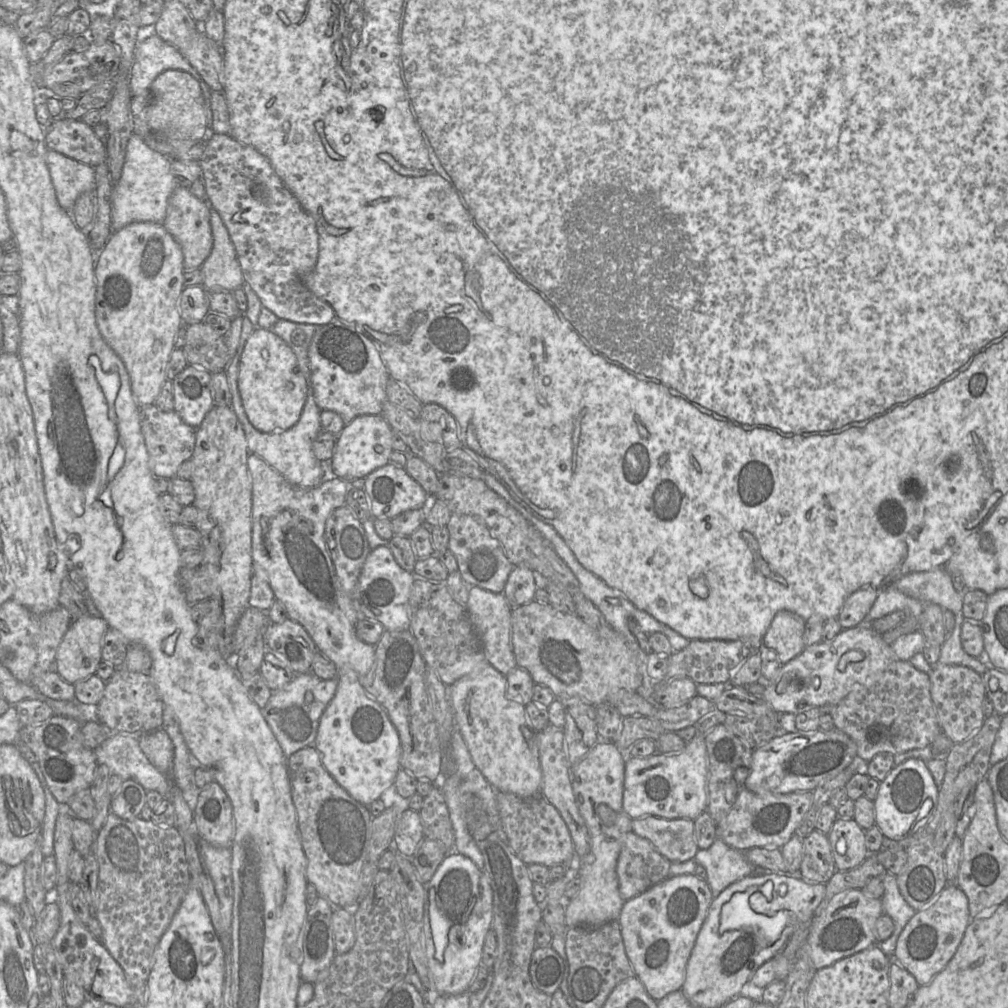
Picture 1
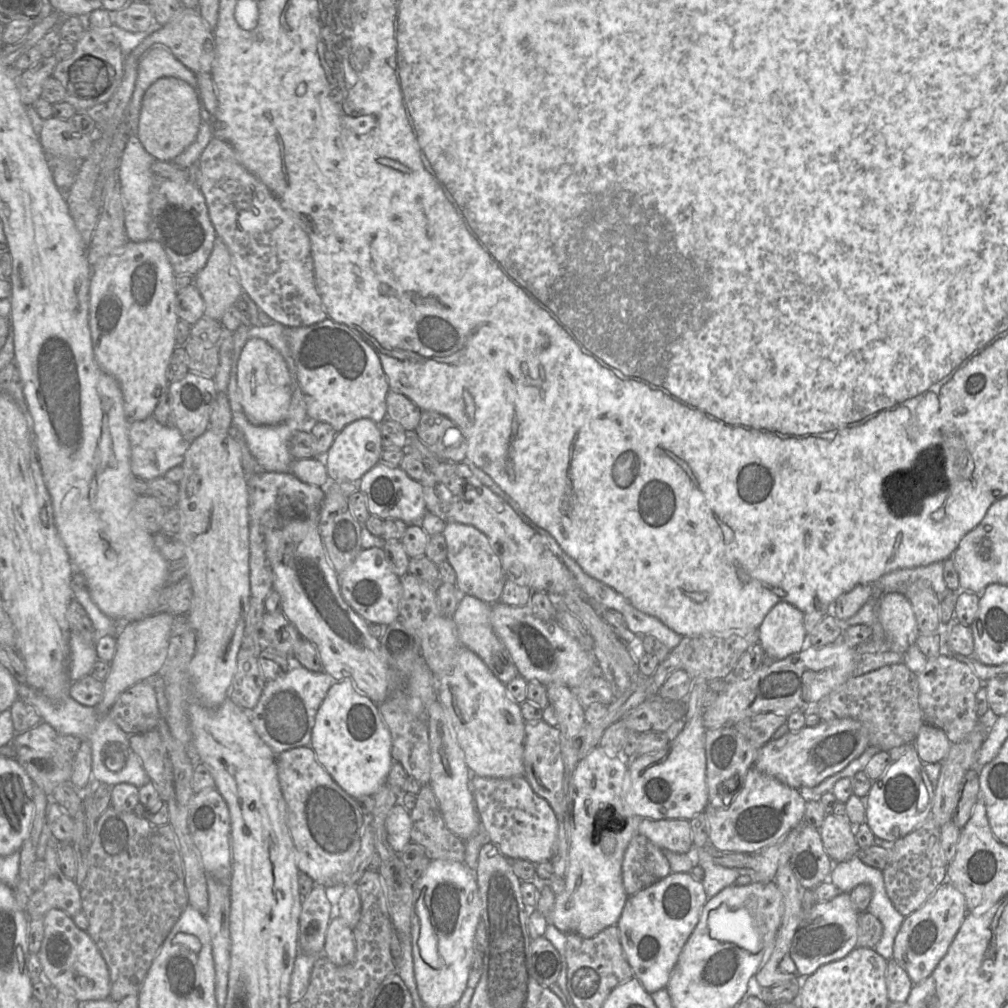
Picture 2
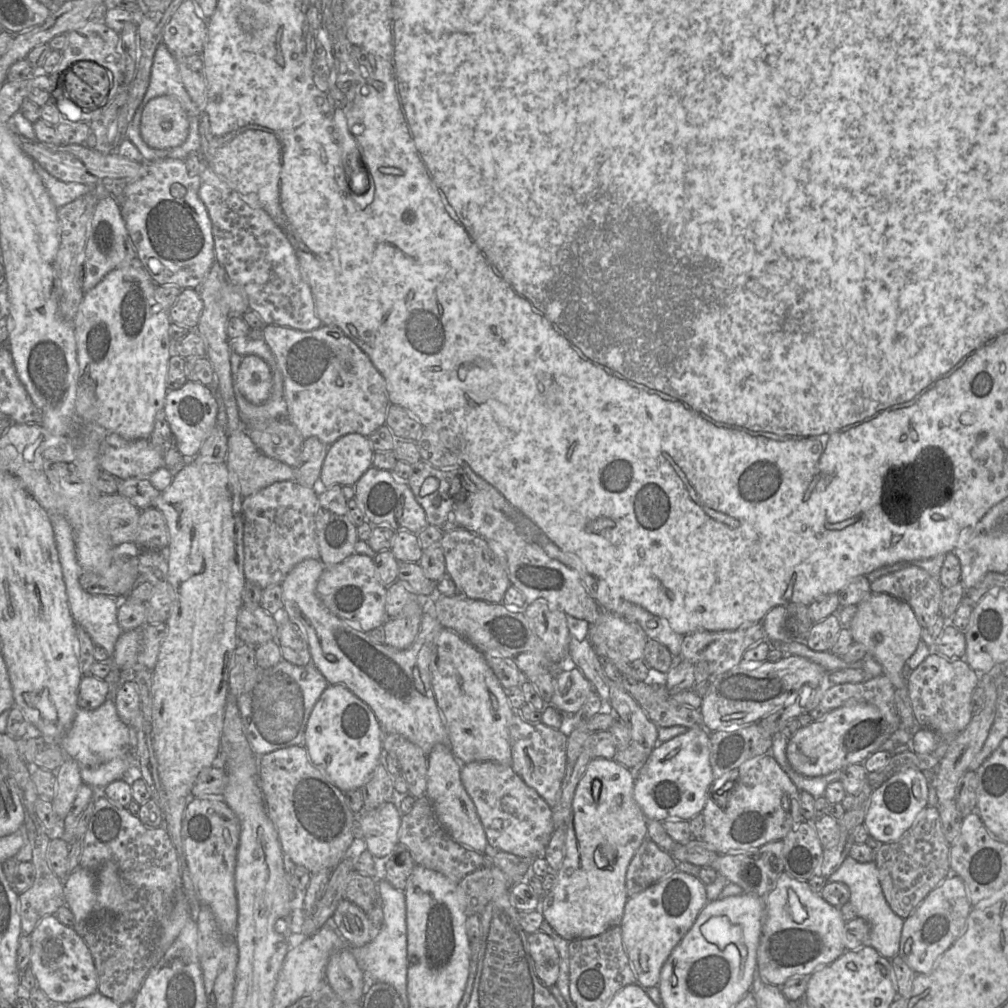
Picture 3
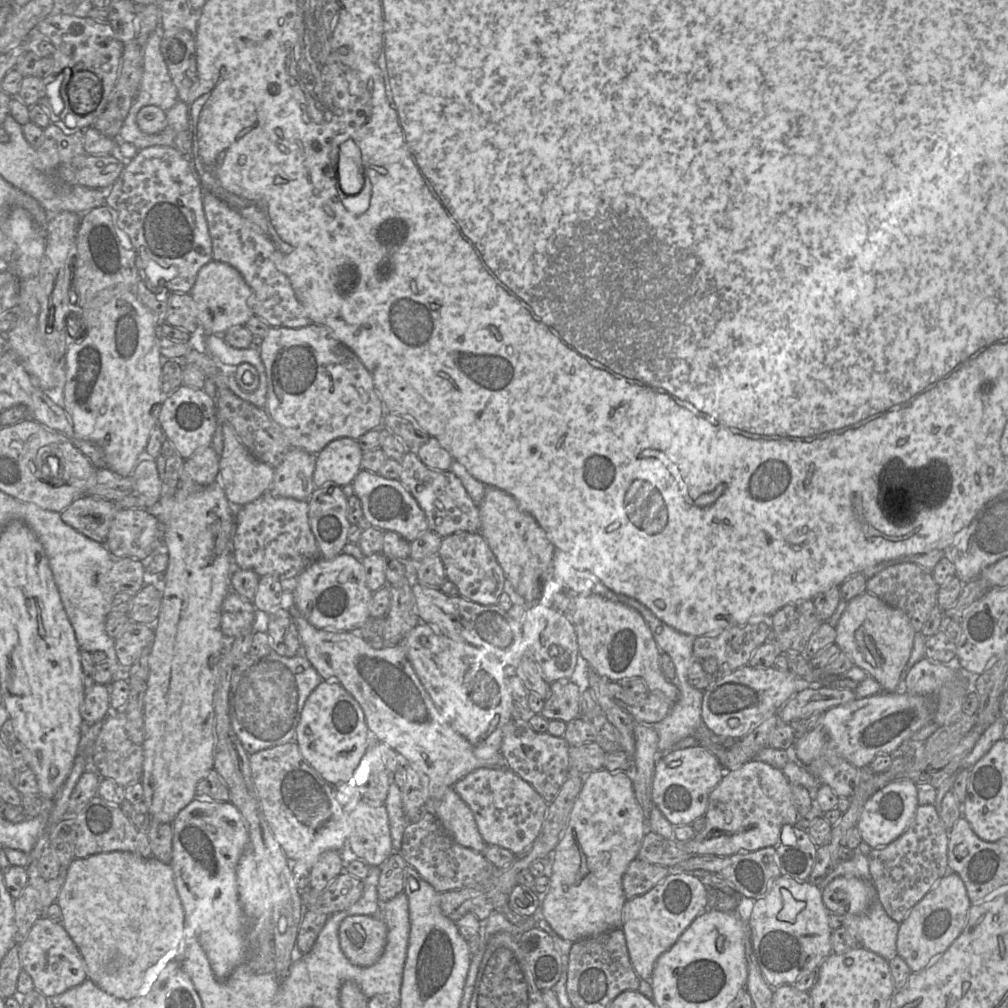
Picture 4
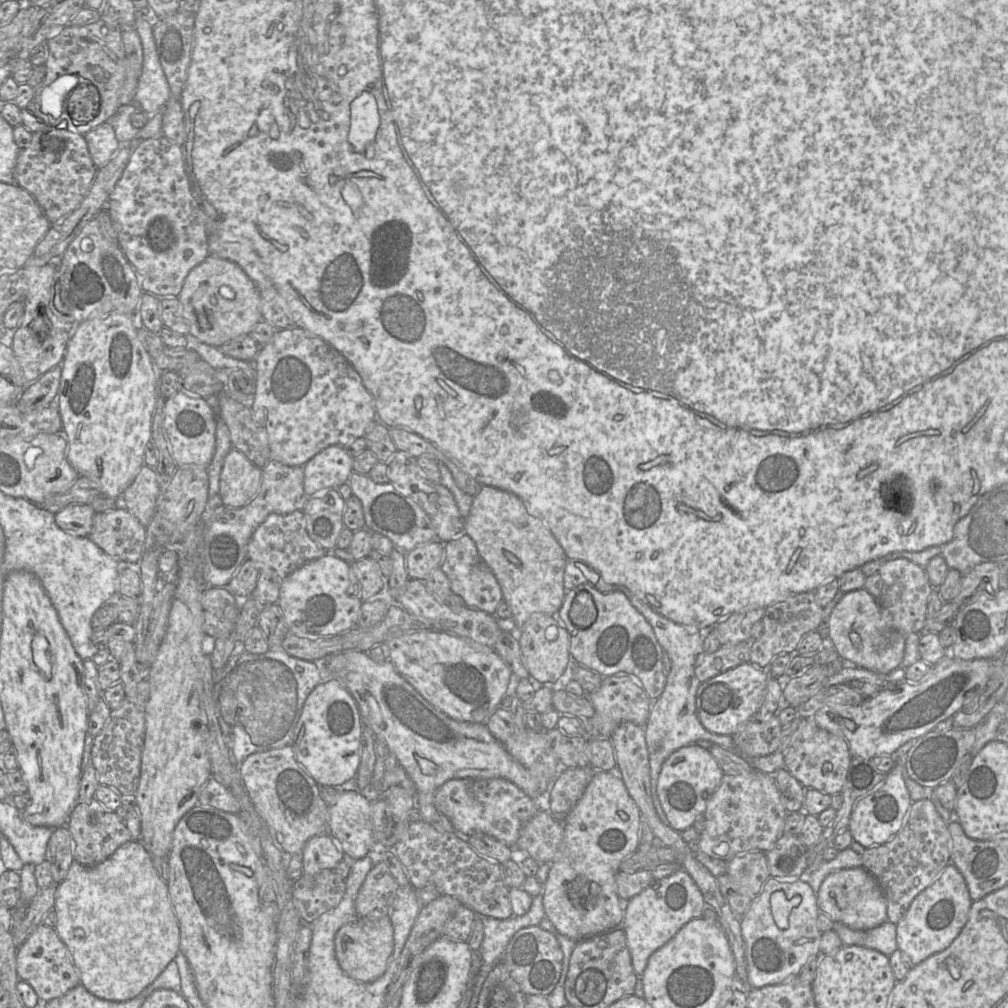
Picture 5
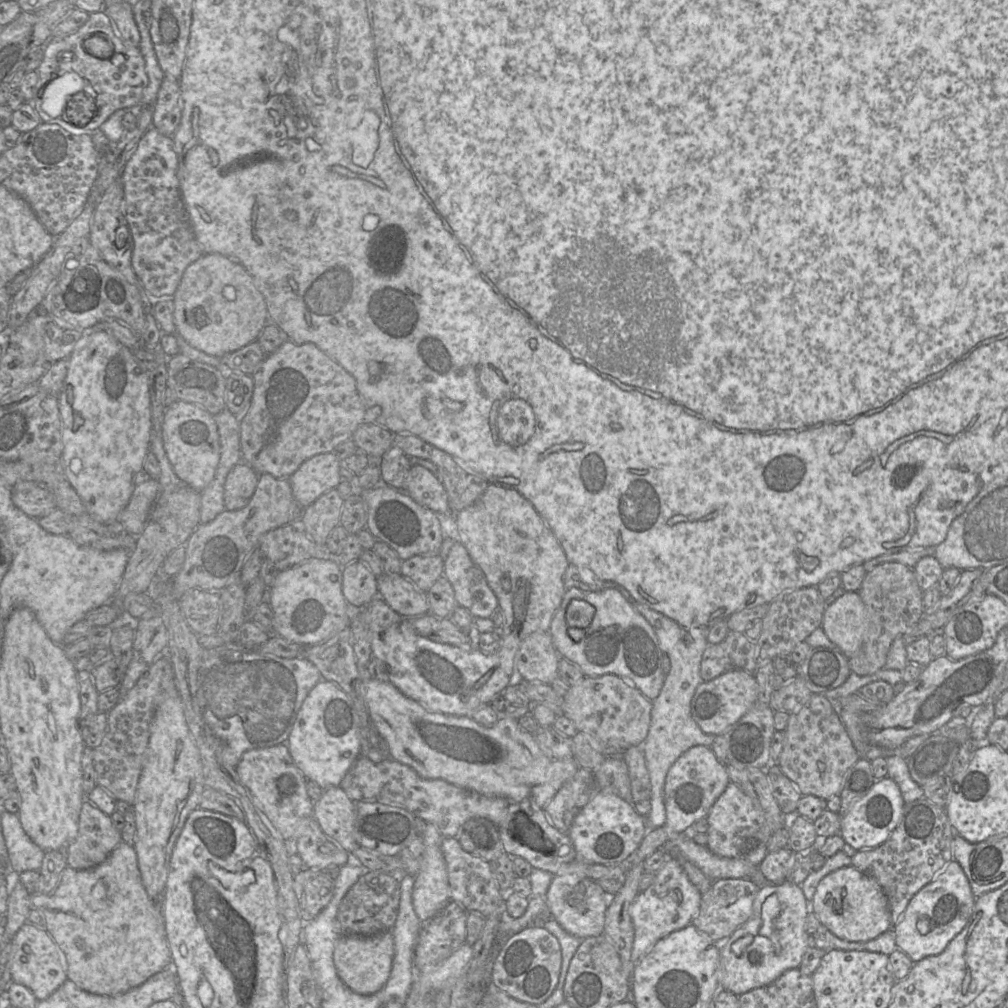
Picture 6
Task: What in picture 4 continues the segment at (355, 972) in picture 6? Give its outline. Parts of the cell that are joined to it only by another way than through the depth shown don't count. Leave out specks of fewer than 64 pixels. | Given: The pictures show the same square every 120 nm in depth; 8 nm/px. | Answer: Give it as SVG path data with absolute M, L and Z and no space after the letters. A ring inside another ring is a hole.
M380 915L347 916L338 930L341 950L352 964L372 966L384 953L387 931Z

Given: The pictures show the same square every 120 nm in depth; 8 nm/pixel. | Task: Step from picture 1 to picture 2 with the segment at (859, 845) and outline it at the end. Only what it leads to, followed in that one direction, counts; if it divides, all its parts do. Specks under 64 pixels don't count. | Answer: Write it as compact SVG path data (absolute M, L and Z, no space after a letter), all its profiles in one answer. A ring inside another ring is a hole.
M827 814L819 833L824 849L833 863L850 859L859 849L855 839L855 826L848 821L846 815L837 817Z

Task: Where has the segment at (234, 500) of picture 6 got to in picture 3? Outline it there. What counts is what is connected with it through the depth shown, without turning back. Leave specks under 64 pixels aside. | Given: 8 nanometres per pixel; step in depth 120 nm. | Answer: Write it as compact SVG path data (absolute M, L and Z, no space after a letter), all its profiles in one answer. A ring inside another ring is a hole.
M243 430L228 436L225 463L243 498L274 482L295 480L295 468L264 455Z

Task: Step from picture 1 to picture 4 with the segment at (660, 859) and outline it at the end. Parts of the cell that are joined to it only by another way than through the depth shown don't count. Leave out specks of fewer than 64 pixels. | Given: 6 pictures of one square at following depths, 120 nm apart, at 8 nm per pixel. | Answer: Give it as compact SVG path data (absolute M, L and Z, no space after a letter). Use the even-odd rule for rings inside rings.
M635 858L630 862L622 877L626 900L646 893L668 874L668 867L650 864Z

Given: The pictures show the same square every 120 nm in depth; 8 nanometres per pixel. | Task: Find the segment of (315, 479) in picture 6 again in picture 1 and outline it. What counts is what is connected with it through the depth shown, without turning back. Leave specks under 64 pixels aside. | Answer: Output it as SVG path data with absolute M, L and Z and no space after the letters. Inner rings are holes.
M362 415L347 423L336 439L329 472L344 481L365 479L375 470L390 463L393 429L382 415Z

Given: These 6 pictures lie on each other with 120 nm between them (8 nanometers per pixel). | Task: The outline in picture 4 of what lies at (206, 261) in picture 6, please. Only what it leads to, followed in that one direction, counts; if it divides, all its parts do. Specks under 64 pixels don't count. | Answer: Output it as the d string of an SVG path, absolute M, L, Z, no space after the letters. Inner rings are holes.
M211 260L204 265L198 272L196 281L189 293L196 304L197 322L201 326L206 335L224 335L226 331L237 325L245 325L246 322L254 316L252 311L252 289L244 280L238 270L231 265Z

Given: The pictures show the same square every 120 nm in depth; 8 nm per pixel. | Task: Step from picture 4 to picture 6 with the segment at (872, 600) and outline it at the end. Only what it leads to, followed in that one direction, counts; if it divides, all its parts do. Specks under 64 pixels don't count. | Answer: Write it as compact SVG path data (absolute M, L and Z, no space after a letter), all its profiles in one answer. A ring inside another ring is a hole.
M846 591L827 605L821 627L847 658L856 655L868 632L867 609L859 593Z

